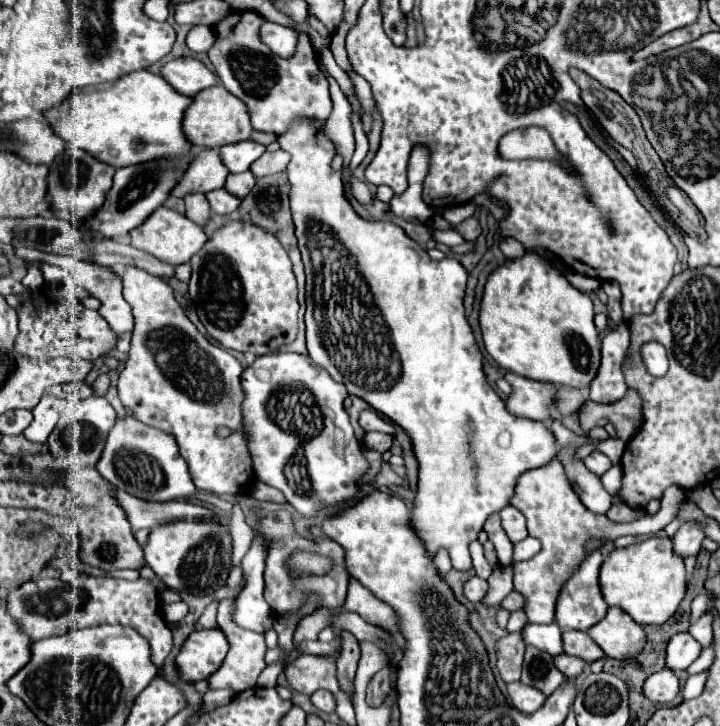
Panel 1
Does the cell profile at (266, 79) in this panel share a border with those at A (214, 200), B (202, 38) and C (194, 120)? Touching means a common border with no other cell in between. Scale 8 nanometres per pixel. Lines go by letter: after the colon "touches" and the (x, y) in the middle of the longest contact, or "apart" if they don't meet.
A: apart
B: touches (214, 39)
C: touches (240, 100)

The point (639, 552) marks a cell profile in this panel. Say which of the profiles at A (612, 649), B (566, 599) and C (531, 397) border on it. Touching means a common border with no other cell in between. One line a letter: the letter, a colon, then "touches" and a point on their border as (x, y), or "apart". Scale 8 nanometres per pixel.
A: touches (628, 614)
B: touches (598, 579)
C: apart

